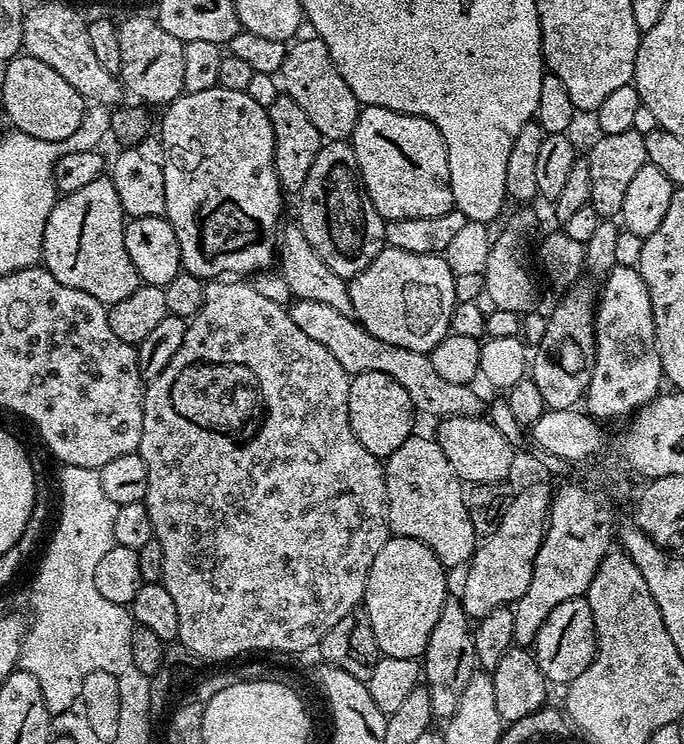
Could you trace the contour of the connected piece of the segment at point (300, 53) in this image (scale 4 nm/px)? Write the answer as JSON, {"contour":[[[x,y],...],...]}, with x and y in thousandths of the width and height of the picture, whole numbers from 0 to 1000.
{"contour":[[[465,51],[455,52],[434,52],[420,60],[415,82],[406,98],[408,117],[414,128],[430,132],[430,137],[436,137],[442,148],[447,148],[453,164],[465,169],[475,190],[509,188],[526,157],[529,141],[520,133],[518,121],[506,116],[506,105],[494,99],[494,89],[488,89],[482,67],[477,67],[477,62]]]}

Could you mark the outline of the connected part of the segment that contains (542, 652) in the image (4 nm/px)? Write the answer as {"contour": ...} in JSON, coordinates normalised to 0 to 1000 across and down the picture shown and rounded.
{"contour":[[[858,805],[829,806],[822,815],[810,815],[804,820],[804,831],[792,839],[792,847],[784,853],[781,880],[803,921],[829,922],[863,895],[871,882],[871,848],[868,847],[868,825],[863,825]]]}

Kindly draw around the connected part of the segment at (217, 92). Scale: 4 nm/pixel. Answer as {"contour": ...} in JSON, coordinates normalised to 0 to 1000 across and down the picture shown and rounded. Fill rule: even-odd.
{"contour":[[[320,116],[308,118],[307,121],[289,121],[288,124],[269,124],[262,132],[251,136],[250,140],[244,141],[238,147],[240,163],[232,163],[231,177],[234,172],[234,199],[240,203],[240,210],[237,208],[237,224],[240,227],[240,243],[243,245],[243,282],[240,284],[240,290],[249,298],[249,304],[254,304],[254,320],[260,320],[260,331],[263,332],[263,352],[268,364],[284,368],[295,378],[314,376],[317,372],[313,370],[313,363],[319,360],[319,341],[330,341],[336,336],[336,331],[345,331],[345,328],[357,328],[363,325],[368,317],[371,317],[371,301],[374,301],[374,293],[383,298],[383,285],[389,288],[392,280],[408,280],[406,269],[418,269],[417,259],[412,257],[408,245],[404,242],[404,230],[401,228],[401,175],[395,169],[395,159],[392,157],[392,148],[377,141],[371,137],[371,133],[365,132],[365,126],[361,124],[349,124],[348,121],[330,121]]]}

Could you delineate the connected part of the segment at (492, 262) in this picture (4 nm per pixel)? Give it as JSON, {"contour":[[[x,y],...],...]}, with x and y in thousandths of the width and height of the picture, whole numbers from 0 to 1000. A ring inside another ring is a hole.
{"contour":[[[776,278],[759,280],[763,281],[749,286],[743,296],[738,294],[732,316],[718,324],[705,378],[721,413],[765,423],[784,409],[784,382],[775,358],[775,317],[784,301],[784,290],[772,281]]]}

